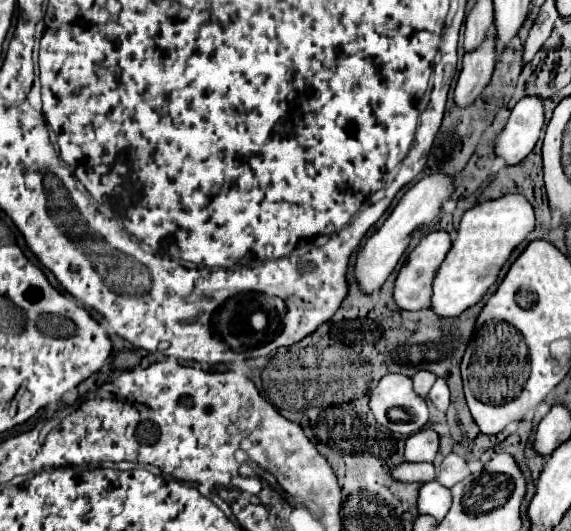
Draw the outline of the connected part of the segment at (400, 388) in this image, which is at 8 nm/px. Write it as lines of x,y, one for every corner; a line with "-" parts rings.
385,374
377,382
377,386
371,388
371,392
369,392
369,408
375,414
379,424
389,428
391,432
399,432
399,434
407,434
407,436
421,430
429,420
427,400
423,396
415,394
413,380
405,374

